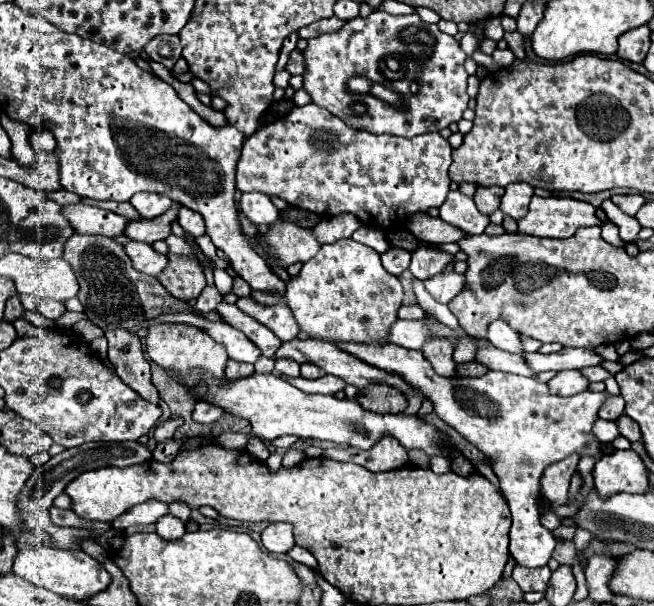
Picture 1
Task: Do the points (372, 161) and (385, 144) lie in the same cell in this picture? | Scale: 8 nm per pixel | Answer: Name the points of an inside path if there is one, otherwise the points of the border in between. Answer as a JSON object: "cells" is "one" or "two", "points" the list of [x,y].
{"cells":"one","points":[[376,153]]}

